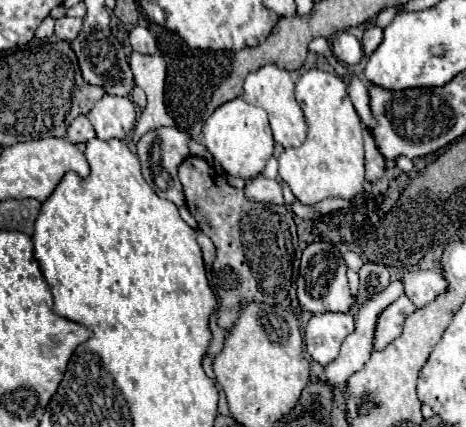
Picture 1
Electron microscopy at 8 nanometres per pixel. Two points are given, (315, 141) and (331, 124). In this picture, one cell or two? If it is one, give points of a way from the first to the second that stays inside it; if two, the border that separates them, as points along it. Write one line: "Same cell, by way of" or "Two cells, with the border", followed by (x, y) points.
Same cell, by way of (321, 132)

